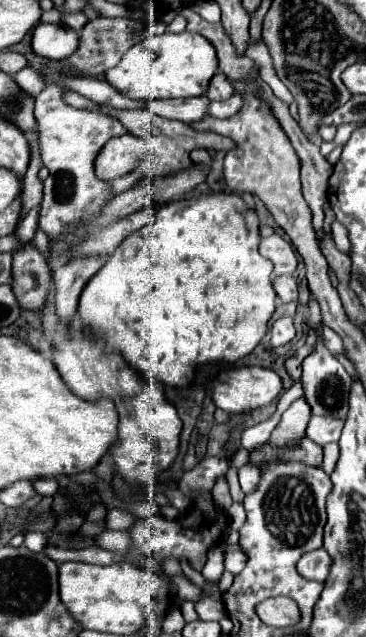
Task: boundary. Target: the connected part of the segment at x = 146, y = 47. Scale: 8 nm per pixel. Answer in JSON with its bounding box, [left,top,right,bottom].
[106,31,218,99]

